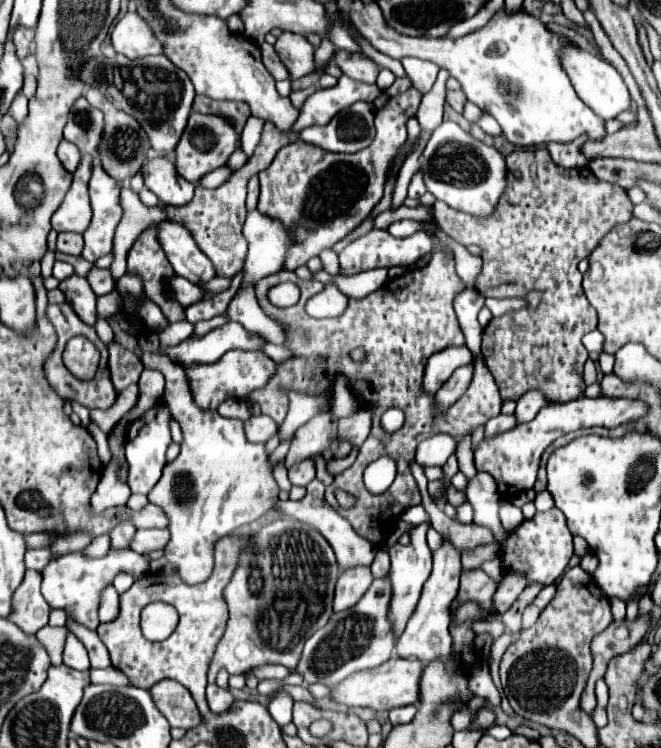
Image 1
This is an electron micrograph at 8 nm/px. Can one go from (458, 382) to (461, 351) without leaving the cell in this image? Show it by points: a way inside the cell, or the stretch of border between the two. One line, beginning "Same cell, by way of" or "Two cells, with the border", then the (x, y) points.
Two cells, with the border (435, 395), (442, 387), (442, 384), (445, 384), (446, 380), (452, 376), (454, 370), (472, 364)

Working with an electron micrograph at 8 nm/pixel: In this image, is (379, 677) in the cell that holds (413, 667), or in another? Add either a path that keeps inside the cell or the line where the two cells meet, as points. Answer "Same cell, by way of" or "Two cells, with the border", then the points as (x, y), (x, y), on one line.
Same cell, by way of (401, 669)

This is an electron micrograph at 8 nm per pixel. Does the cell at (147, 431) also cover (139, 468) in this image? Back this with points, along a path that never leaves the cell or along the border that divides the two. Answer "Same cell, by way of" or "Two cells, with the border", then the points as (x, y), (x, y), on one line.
Same cell, by way of (143, 448)

